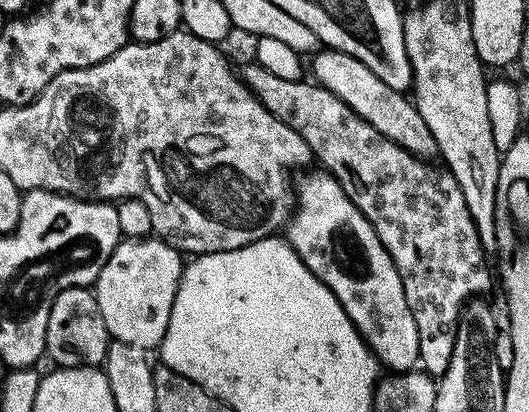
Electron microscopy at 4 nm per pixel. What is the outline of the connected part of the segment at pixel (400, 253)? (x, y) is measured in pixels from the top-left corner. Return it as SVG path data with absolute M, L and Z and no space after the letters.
M258 62L242 65L240 78L261 101L264 109L272 113L272 117L288 125L288 129L300 133L303 141L310 146L313 158L323 163L319 164L333 175L356 209L368 217L372 229L376 229L376 237L380 237L384 249L388 249L388 257L392 257L396 273L400 273L400 285L404 285L404 297L408 301L408 309L412 309L412 321L416 321L418 330L418 363L421 370L431 377L441 377L450 364L454 331L458 327L458 314L462 312L462 307L475 297L485 296L485 291L496 283L491 264L490 267L486 264L487 248L482 246L472 213L468 213L464 193L460 193L460 185L456 185L456 177L452 177L445 166L433 167L433 162L419 159L400 145L388 141L388 137L372 129L368 121L344 105L340 97L313 81L284 80Z

